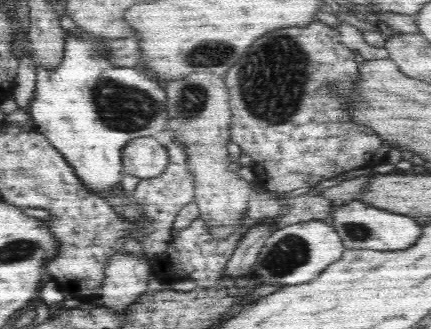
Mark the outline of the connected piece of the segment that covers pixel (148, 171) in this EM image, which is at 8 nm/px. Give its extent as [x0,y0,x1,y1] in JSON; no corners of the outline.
[122,136,169,179]

